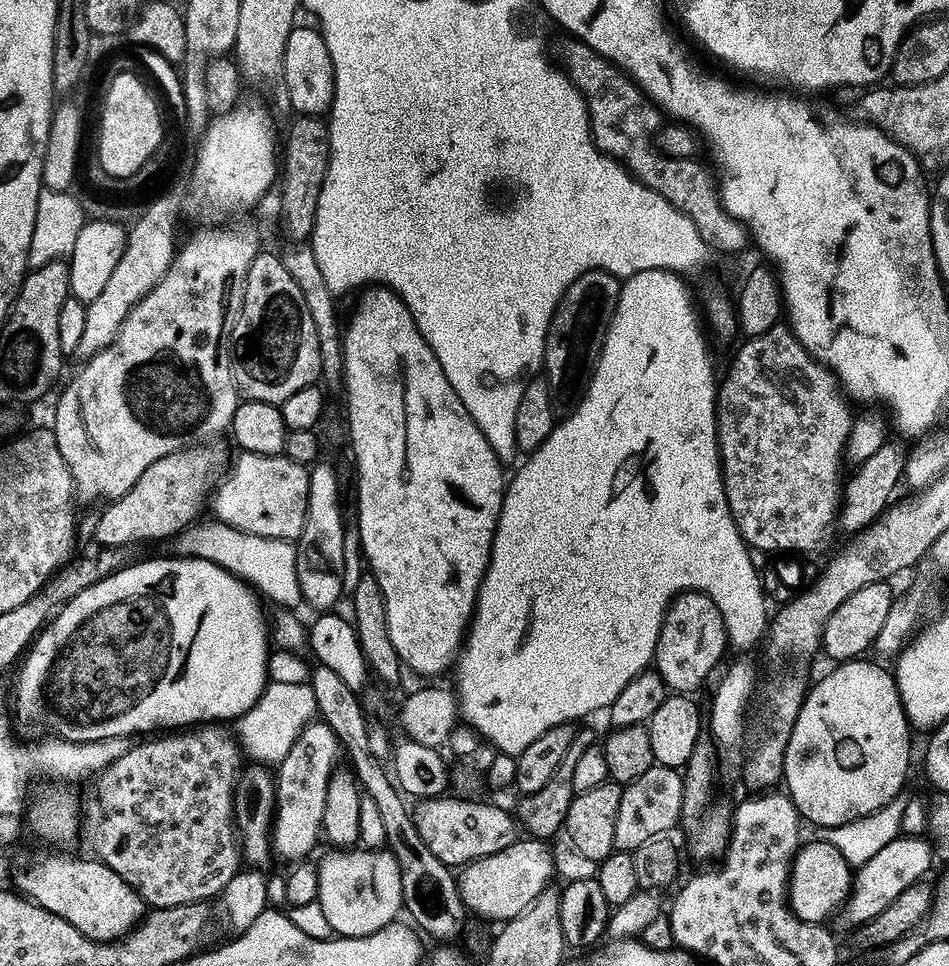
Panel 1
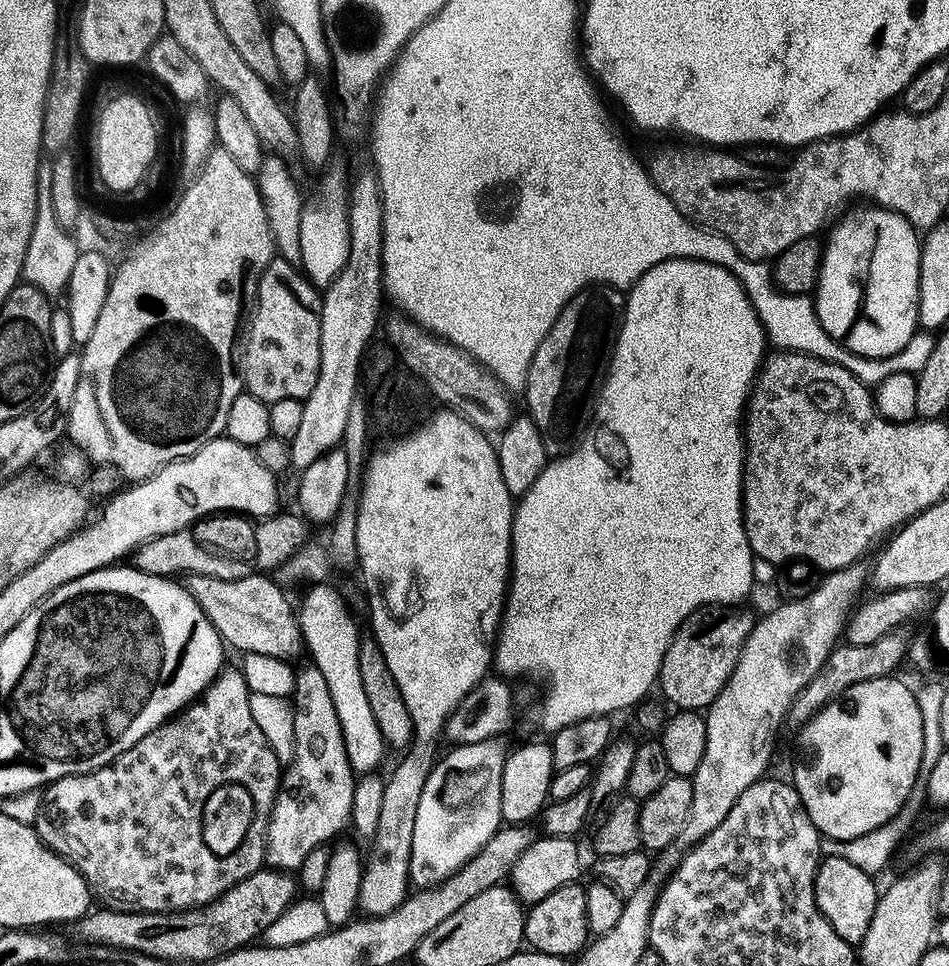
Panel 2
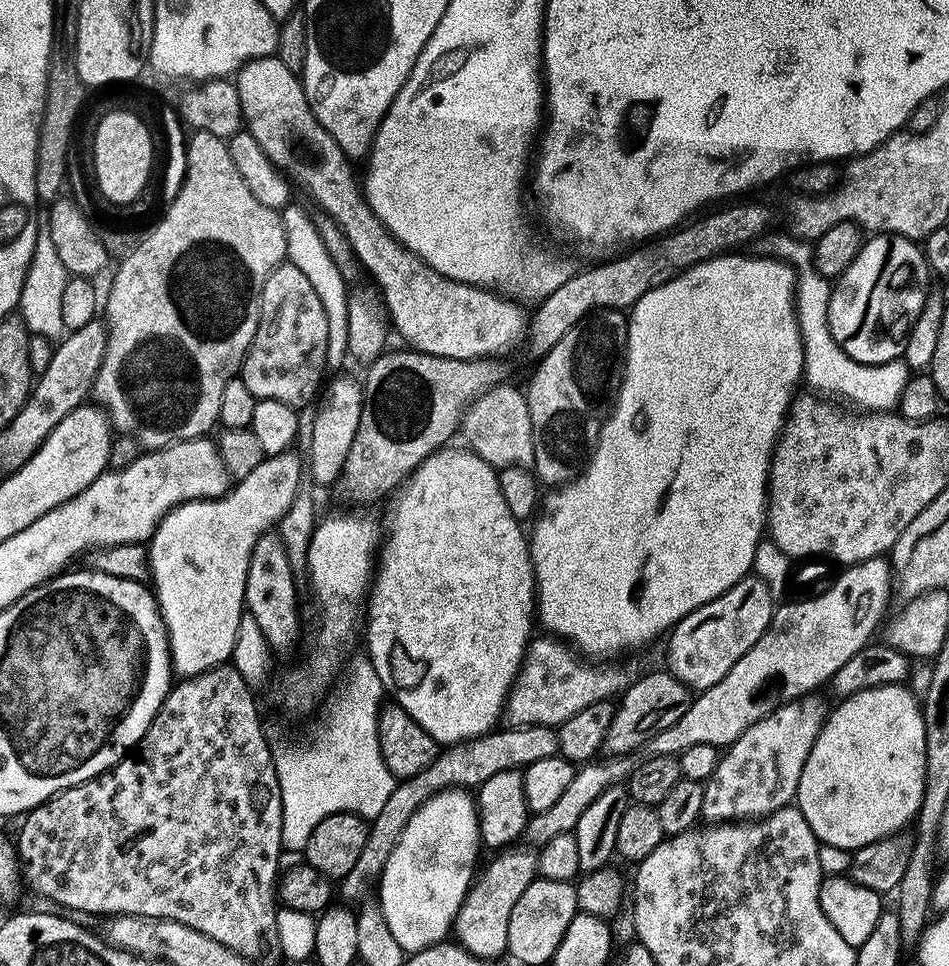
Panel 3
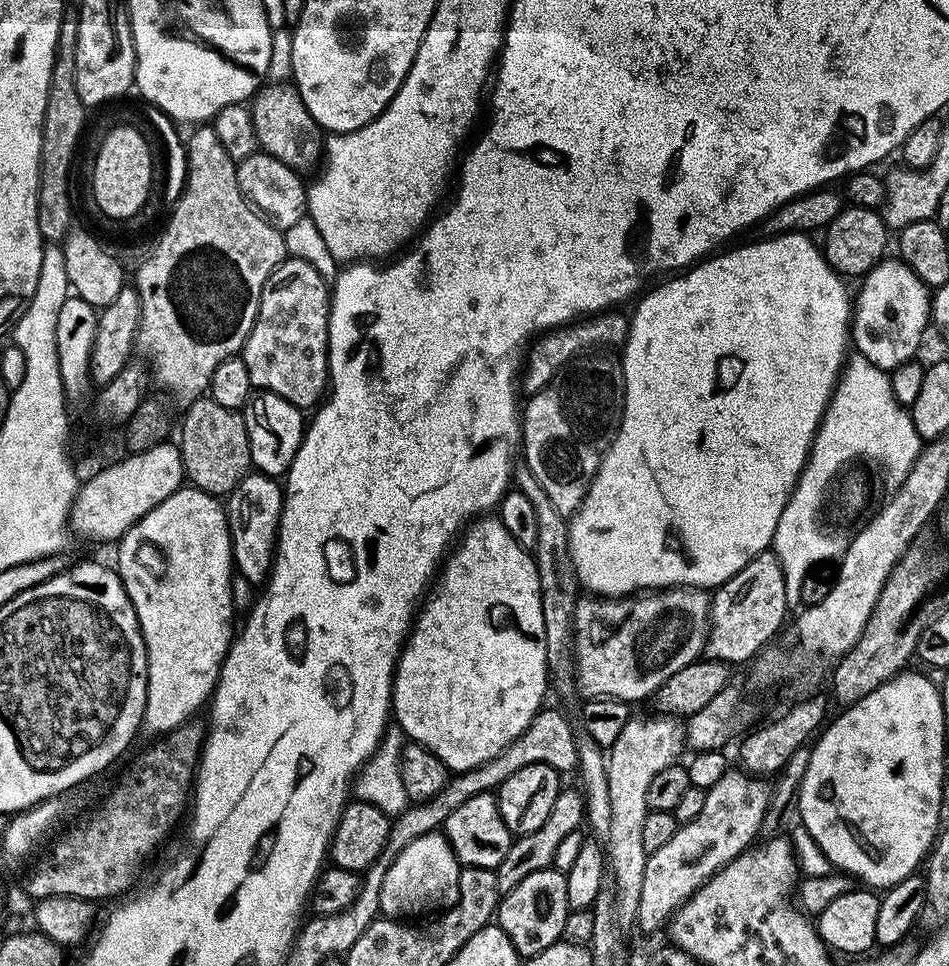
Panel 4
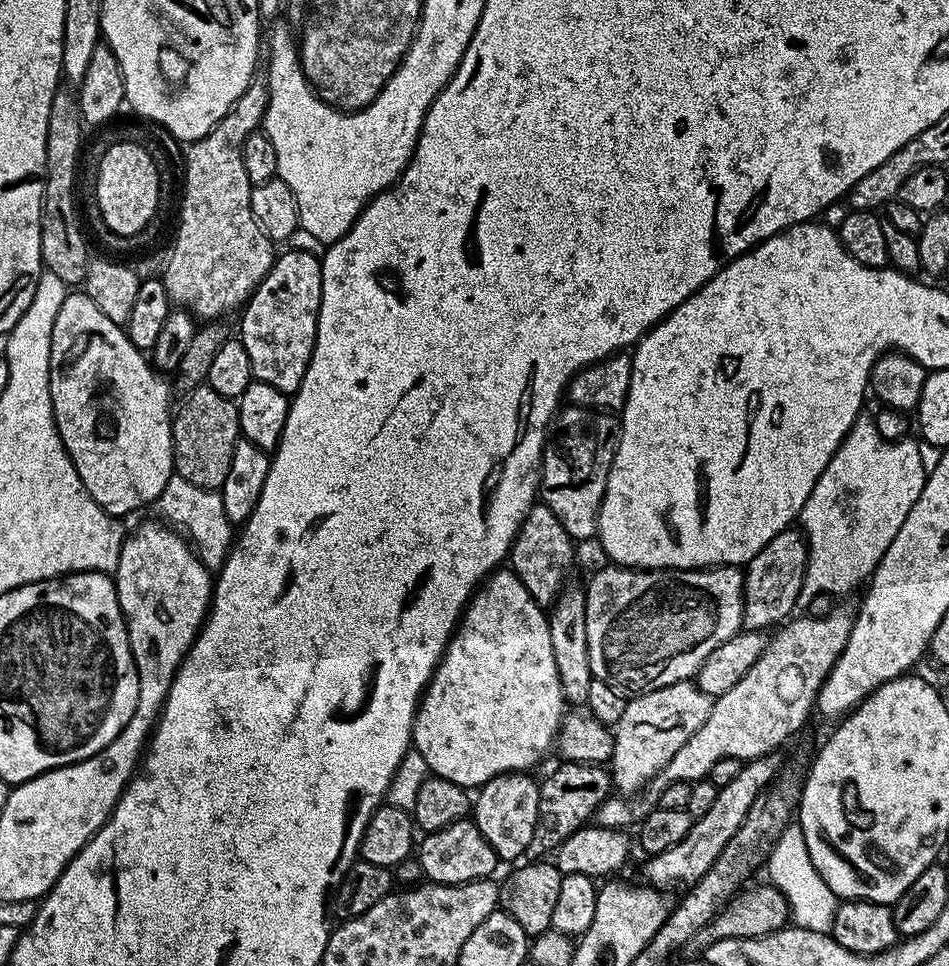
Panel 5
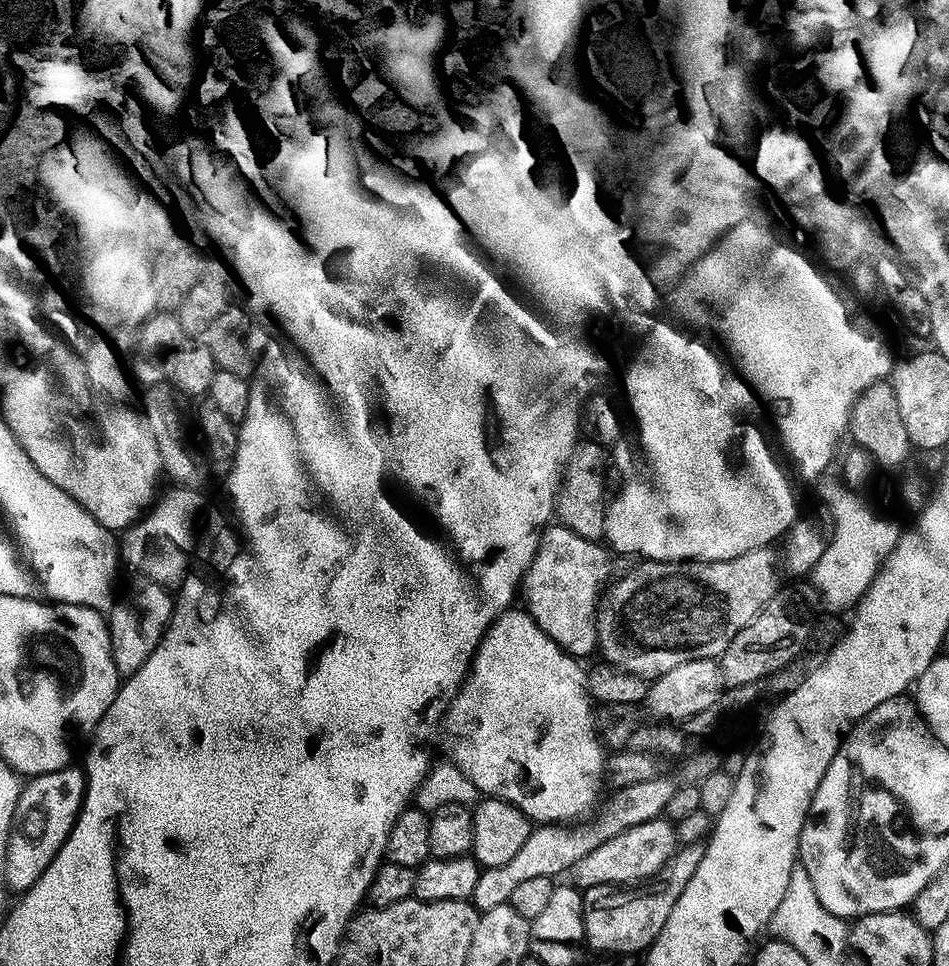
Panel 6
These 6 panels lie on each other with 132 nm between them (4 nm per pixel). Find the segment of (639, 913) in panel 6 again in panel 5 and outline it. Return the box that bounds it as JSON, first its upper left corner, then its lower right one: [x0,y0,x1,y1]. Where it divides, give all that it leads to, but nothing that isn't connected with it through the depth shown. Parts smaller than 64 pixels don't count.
[643,754,782,890]

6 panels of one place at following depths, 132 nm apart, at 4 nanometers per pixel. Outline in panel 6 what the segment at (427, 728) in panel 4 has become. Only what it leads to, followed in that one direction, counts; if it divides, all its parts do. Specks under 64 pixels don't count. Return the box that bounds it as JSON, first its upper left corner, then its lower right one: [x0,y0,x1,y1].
[442,606,606,825]

